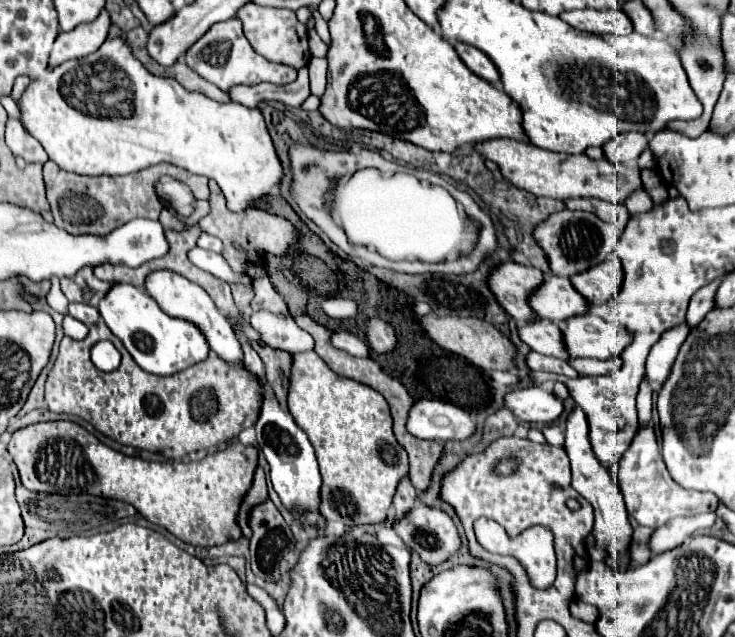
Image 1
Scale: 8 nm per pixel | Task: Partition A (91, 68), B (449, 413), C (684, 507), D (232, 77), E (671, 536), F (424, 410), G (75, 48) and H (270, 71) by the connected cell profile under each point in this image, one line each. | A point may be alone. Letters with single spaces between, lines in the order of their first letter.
A
B F
C
D H
E
G

